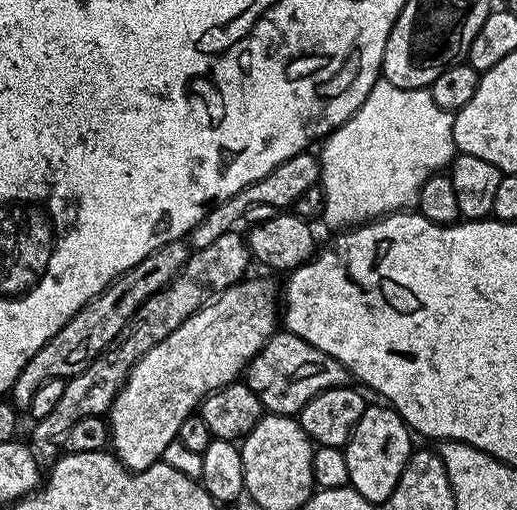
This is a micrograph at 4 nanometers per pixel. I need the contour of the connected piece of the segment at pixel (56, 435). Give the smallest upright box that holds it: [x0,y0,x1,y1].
[31,231,250,462]

